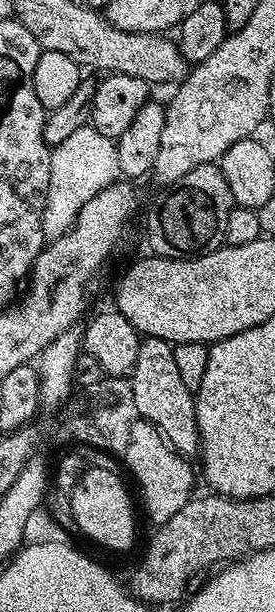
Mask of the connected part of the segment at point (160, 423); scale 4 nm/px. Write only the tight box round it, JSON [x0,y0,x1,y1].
[127,336,201,457]

